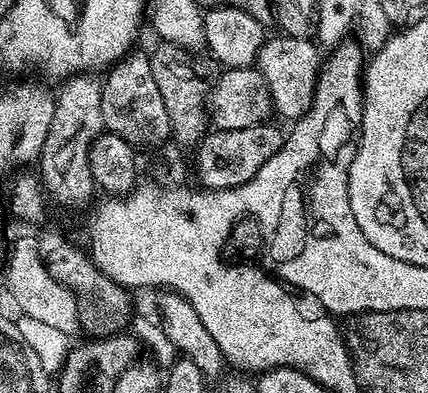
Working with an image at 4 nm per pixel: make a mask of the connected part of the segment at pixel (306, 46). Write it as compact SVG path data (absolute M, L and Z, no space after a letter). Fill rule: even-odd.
M270 36L259 51L255 65L260 69L269 88L276 116L296 119L303 117L311 107L317 75L323 64L323 53L317 50L317 41L307 37Z

